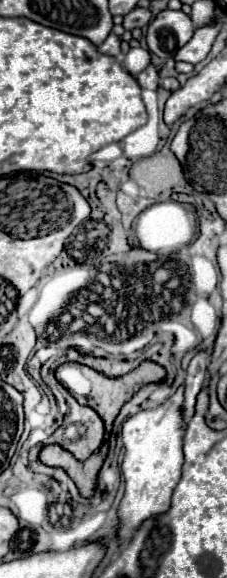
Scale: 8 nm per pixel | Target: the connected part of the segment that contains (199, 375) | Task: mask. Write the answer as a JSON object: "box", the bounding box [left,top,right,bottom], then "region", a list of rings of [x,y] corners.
{"box":[181,353,209,421],"region":[[[199,353],[191,359],[189,369],[187,369],[187,379],[185,379],[185,401],[181,405],[181,413],[183,419],[189,421],[195,415],[195,403],[197,403],[197,395],[201,393],[205,379],[207,379],[207,363],[209,363],[209,355],[207,353]]]}

